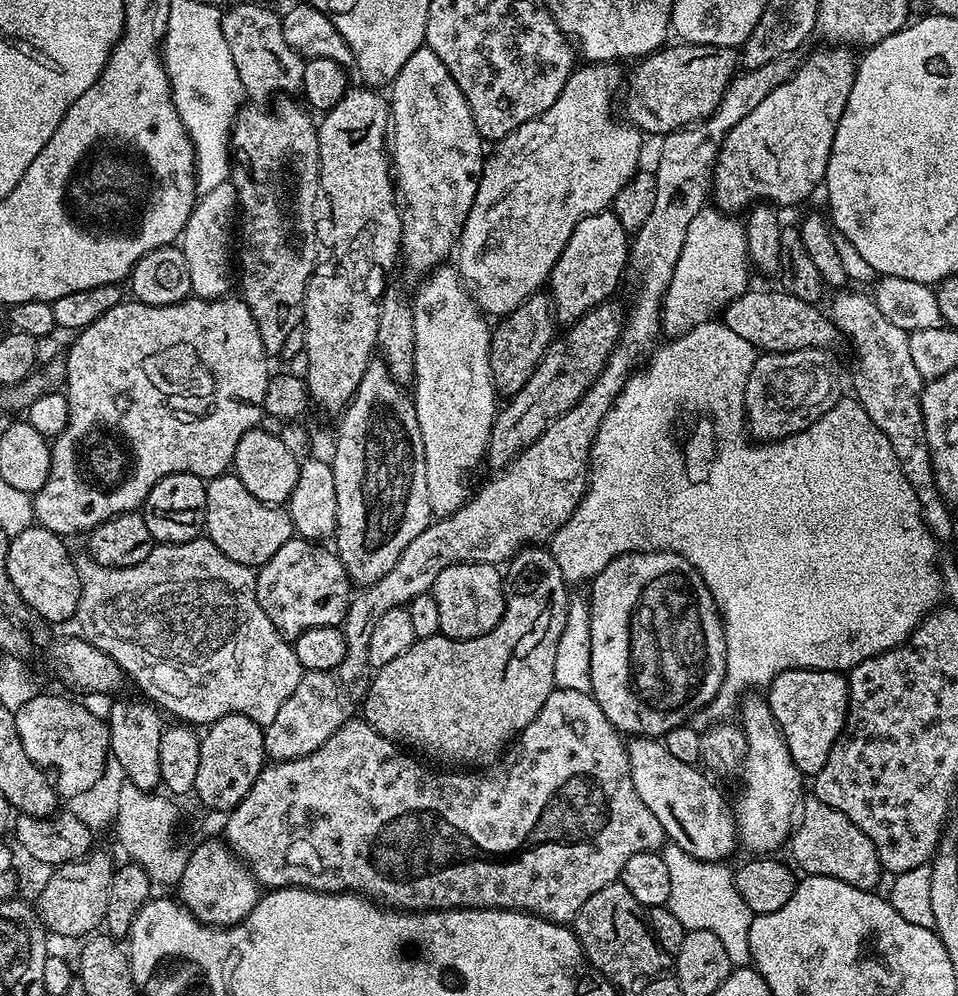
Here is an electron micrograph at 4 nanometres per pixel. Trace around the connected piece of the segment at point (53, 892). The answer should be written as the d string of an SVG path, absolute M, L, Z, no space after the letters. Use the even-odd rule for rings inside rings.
M99 850L93 851L82 860L59 865L53 871L56 873L45 882L40 897L34 900L41 925L53 937L56 935L84 938L95 933L105 923L113 871L114 863L112 864L111 858ZM98 926L99 928L96 928Z

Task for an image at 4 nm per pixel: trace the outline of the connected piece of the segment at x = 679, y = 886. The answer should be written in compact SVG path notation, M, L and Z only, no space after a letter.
M668 842L662 849L666 871L670 873L670 898L667 908L678 917L685 930L710 930L722 941L730 962L736 968L747 968L752 964L750 954L750 926L754 913L738 894L736 873L727 863L718 860L699 860Z

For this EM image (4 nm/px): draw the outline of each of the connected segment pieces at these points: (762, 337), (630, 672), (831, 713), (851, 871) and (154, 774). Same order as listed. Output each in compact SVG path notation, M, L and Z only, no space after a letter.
M743 292L734 302L730 302L722 313L722 323L734 334L746 338L753 350L765 352L793 352L803 348L831 349L832 343L838 339L836 325L827 315L819 312L816 304L802 302L802 298L794 298L789 292Z
M631 550L624 555L614 558L606 570L602 570L591 581L592 596L587 601L589 608L590 630L590 680L592 688L590 695L602 706L602 714L610 718L616 731L621 734L633 736L651 736L663 738L670 730L674 730L679 724L685 723L696 711L707 709L712 699L720 692L724 684L726 674L726 638L724 637L724 621L721 609L717 608L714 598L708 589L708 581L694 570L691 559L688 556L679 556L673 552L633 552Z
M813 668L786 670L767 685L766 699L794 758L794 766L805 777L816 777L822 766L826 766L826 758L830 758L830 750L848 713L847 679L838 672Z
M809 798L809 800L805 799L803 801L798 812L798 823L793 827L790 837L791 848L792 856L796 859L797 865L795 864L795 867L801 873L809 876L838 878L850 886L858 886L869 890L875 889L876 883L879 882L882 869L878 858L878 850L874 850L874 842L870 842L870 838L866 838L866 834L862 834L862 830L858 830L858 826L854 826L854 822L850 822L850 818L846 818L846 814L826 806L826 802L821 800Z
M116 700L106 715L111 759L116 760L130 781L146 793L161 787L158 746L162 746L162 734L166 727L161 709L152 704L144 700Z

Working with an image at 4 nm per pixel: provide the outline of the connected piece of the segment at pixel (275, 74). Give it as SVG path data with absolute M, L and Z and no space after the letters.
M236 4L222 15L222 32L226 34L230 54L234 54L238 78L242 78L244 95L253 104L264 106L273 98L296 94L302 89L305 59L290 50L290 45L282 35L280 18L279 11L271 12L260 4Z

